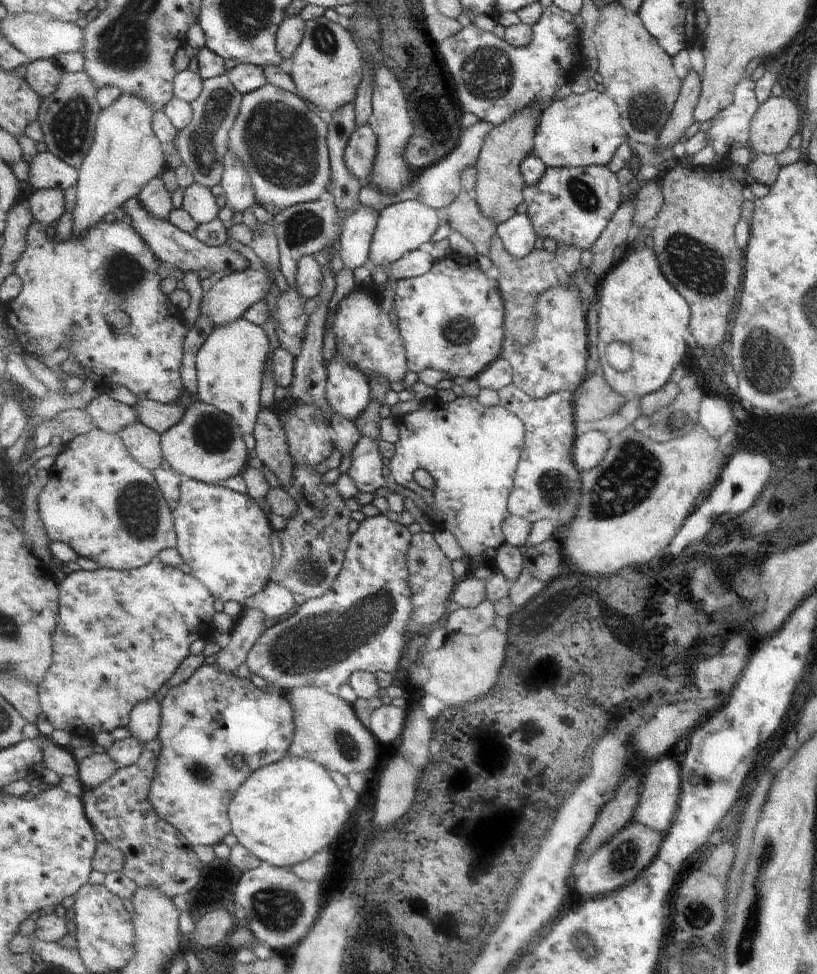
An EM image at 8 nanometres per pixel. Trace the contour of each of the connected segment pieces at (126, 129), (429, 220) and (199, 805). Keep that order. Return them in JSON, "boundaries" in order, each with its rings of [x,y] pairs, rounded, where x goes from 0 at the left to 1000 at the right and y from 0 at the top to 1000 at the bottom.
{"boundaries":[[[[148,97],[136,109],[126,112],[116,126],[116,144],[95,180],[94,211],[88,218],[89,237],[106,238],[111,232],[135,225],[135,219],[149,214],[188,183],[196,181],[203,169],[197,145],[187,133],[187,121],[192,114],[173,99]]],[[[503,204],[482,208],[465,217],[464,230],[455,241],[454,265],[452,268],[459,275],[477,275],[496,260],[515,256],[518,252],[530,246],[532,238],[537,236],[540,225],[535,216],[525,214],[512,205]]],[[[266,681],[259,683],[251,682],[244,685],[234,696],[224,702],[208,706],[197,720],[197,725],[198,741],[196,744],[195,760],[201,768],[191,787],[186,807],[182,811],[182,822],[186,824],[192,837],[203,844],[207,844],[220,855],[228,868],[239,871],[242,868],[255,868],[259,870],[263,869],[263,867],[274,866],[275,860],[284,856],[284,842],[279,836],[280,828],[285,822],[289,812],[295,808],[295,805],[301,803],[316,790],[335,783],[341,783],[354,775],[355,767],[362,756],[359,727],[348,717],[346,707],[327,702],[327,706],[317,708],[315,704],[310,704],[305,697],[295,697],[288,694],[288,692],[271,689]]]]}

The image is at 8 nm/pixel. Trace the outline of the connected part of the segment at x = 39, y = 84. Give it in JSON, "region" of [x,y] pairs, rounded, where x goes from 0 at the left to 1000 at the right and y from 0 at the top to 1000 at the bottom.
{"region":[[[48,61],[33,67],[31,82],[43,90],[51,102],[60,101],[72,90],[77,70],[67,61]]]}

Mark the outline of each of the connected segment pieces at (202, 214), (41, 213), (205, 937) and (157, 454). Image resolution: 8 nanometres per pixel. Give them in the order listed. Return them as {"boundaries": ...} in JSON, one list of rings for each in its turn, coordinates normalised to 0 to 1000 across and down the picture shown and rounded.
{"boundaries":[[[[236,188],[225,194],[223,211],[245,231],[266,225],[271,205],[258,199],[251,190]]],[[[45,194],[34,207],[42,226],[48,226],[53,232],[65,234],[70,226],[80,220],[81,207],[78,196],[70,194]]],[[[268,932],[247,941],[240,949],[236,964],[248,972],[268,972],[271,967],[277,966],[289,945],[275,932]]],[[[165,432],[147,441],[148,452],[158,466],[173,475],[173,478],[188,484],[200,476],[201,466],[197,462],[197,446],[177,434]]]]}

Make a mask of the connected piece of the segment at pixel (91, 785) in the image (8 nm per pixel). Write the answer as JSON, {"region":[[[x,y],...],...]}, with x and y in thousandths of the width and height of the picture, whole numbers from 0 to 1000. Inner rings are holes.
{"region":[[[119,770],[98,782],[97,797],[104,811],[121,809],[146,793],[146,786],[130,770]]]}

